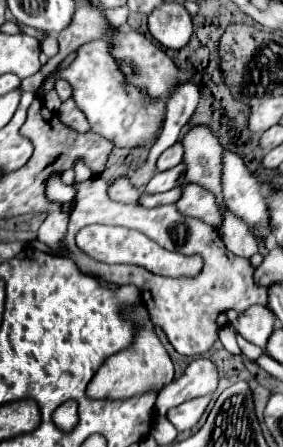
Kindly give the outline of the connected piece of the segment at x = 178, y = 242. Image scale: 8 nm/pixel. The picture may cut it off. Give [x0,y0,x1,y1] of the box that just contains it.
[65,177,267,355]

